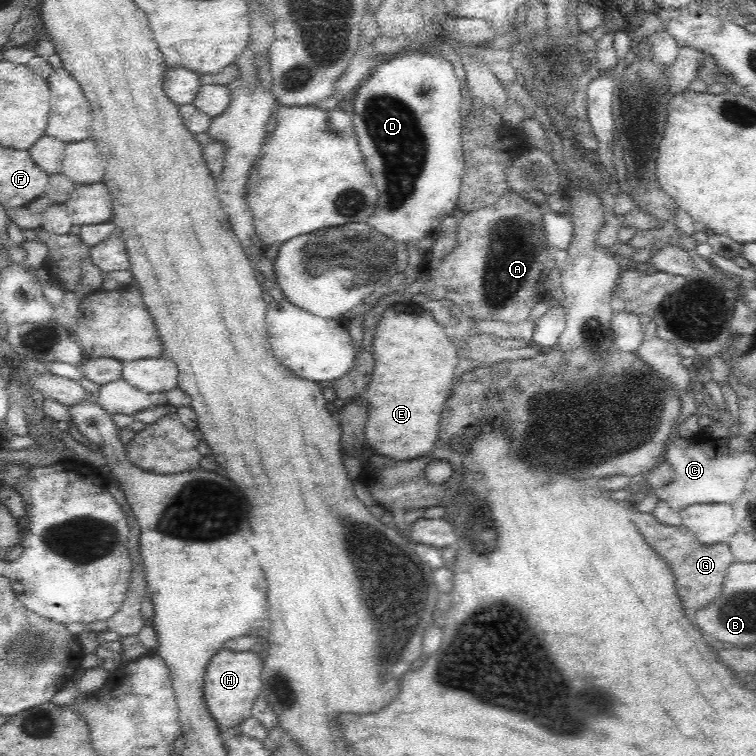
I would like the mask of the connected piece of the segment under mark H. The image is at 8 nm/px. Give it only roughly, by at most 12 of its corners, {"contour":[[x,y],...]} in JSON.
{"contour":[[220,649],[203,693],[219,731],[251,716],[260,649]]}

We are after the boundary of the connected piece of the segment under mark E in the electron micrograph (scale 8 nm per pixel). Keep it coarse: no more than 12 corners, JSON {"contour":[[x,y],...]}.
{"contour":[[387,306],[364,392],[368,444],[438,440],[458,350],[428,309]]}

